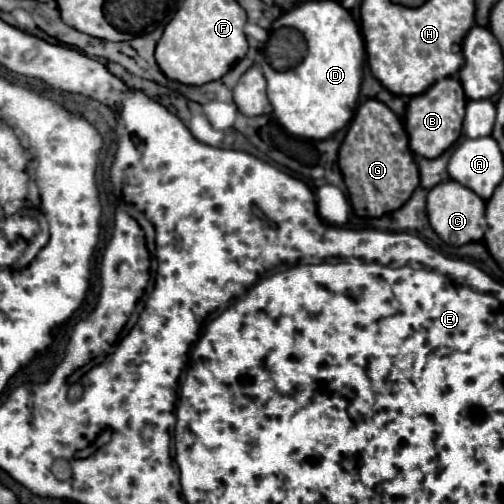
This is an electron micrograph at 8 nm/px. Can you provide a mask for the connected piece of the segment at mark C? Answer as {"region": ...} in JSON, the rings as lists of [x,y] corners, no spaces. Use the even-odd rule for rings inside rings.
{"region":[[[446,180],[442,184],[436,184],[428,192],[426,212],[428,212],[430,226],[434,228],[434,232],[446,244],[462,246],[462,244],[468,244],[468,242],[480,242],[482,236],[484,236],[484,230],[486,230],[486,202],[476,192],[472,192],[470,188],[462,186],[456,180]]]}

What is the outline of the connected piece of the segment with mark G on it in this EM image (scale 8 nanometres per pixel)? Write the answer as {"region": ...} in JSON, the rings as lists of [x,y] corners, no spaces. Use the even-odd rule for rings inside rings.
{"region":[[[372,98],[360,104],[340,146],[338,164],[346,180],[352,208],[358,216],[380,218],[398,210],[420,184],[418,166],[410,152],[408,134],[400,118],[384,102]]]}

